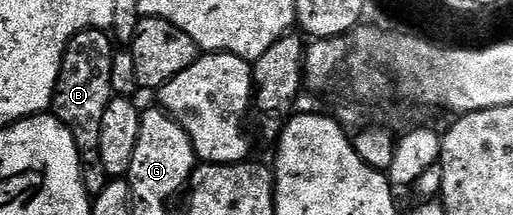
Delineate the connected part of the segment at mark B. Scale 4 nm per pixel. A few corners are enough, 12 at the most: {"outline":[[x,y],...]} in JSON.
{"outline":[[115,43],[66,45],[52,113],[72,132],[87,194],[104,192],[100,123],[115,97]]}

